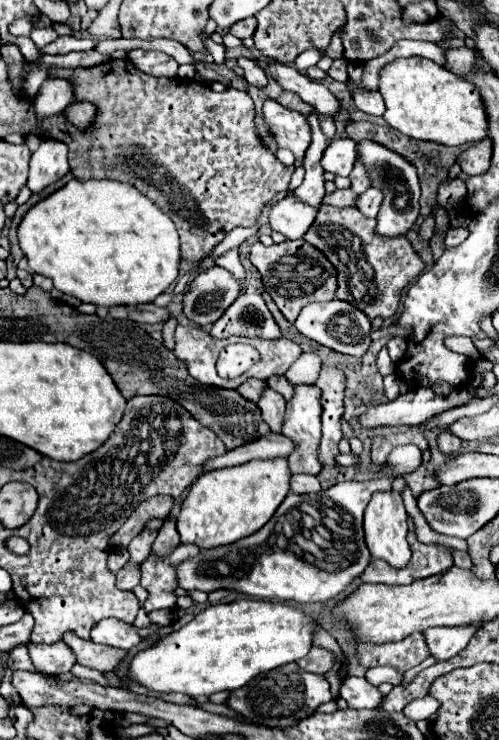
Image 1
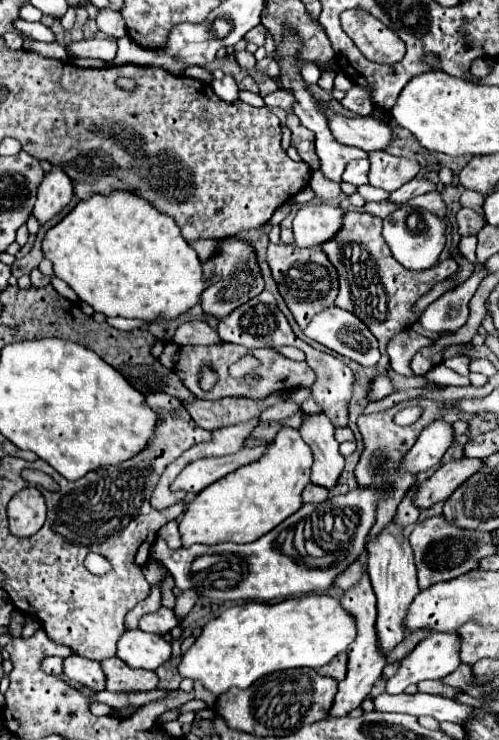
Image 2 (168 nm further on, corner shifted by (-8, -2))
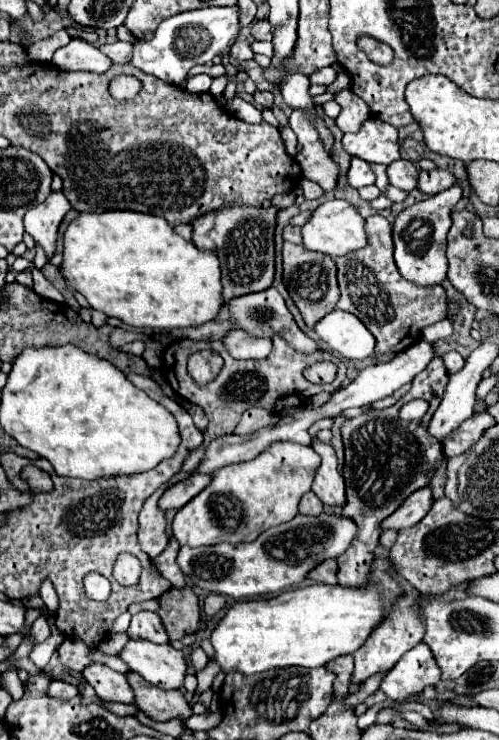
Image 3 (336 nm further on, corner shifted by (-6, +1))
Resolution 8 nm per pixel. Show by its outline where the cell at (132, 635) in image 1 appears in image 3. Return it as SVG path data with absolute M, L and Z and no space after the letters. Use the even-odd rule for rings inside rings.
M129 641L119 655L131 671L161 689L181 689L187 675L187 659L181 651L151 641Z

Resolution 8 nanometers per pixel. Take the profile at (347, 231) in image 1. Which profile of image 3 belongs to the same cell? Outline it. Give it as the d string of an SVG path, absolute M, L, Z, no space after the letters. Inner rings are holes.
M373 215L365 221L369 235L369 245L355 253L335 259L341 299L337 309L353 313L365 323L365 327L377 339L375 353L401 353L405 347L413 345L421 331L433 323L439 323L447 317L447 299L441 285L419 287L411 281L405 281L393 259L393 229L383 215Z

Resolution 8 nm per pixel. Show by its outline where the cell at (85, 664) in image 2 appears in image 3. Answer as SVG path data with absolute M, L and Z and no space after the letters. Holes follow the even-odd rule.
M93 663L83 671L83 675L85 675L87 683L95 687L97 697L101 701L135 705L133 689L129 687L129 681L123 673L117 673L103 663Z

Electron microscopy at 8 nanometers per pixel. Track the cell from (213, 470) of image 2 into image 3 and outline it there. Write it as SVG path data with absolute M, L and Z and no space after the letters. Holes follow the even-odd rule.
M193 475L187 481L181 481L173 487L169 487L161 499L159 499L159 509L161 511L179 511L183 505L187 505L195 495L199 495L203 491L203 487L207 487L211 481L209 475Z

